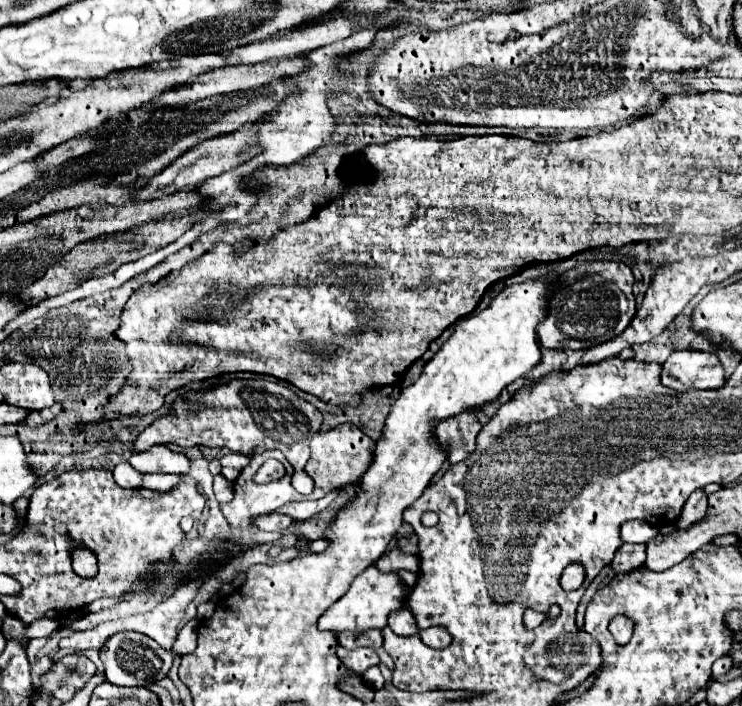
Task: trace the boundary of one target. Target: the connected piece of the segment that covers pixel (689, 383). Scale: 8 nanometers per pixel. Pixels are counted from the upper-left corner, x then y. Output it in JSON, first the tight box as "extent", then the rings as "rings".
{"extent":[661,350,725,392],"rings":[[[679,350],[663,364],[661,382],[677,392],[717,390],[725,386],[725,370],[713,352]]]}

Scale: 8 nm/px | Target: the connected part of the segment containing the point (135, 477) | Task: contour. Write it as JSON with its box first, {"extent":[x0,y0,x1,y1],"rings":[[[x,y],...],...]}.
{"extent":[113,462,143,488],"rings":[[[121,462],[113,470],[113,478],[122,488],[141,488],[143,474],[137,472],[127,462]]]}

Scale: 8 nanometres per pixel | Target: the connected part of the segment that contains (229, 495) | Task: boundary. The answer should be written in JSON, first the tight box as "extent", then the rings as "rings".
{"extent":[213,474,233,504],"rings":[[[221,474],[215,476],[215,484],[213,484],[213,492],[219,504],[231,502],[233,500],[233,484],[229,480],[225,480]]]}

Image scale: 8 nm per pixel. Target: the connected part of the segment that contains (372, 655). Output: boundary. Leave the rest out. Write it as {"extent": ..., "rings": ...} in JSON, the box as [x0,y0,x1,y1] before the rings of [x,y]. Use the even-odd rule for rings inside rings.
{"extent":[337,646,379,674],"rings":[[[343,646],[337,648],[337,656],[339,660],[353,670],[355,674],[363,674],[367,668],[377,666],[379,664],[379,656],[373,648],[357,648],[357,650],[347,650]]]}

